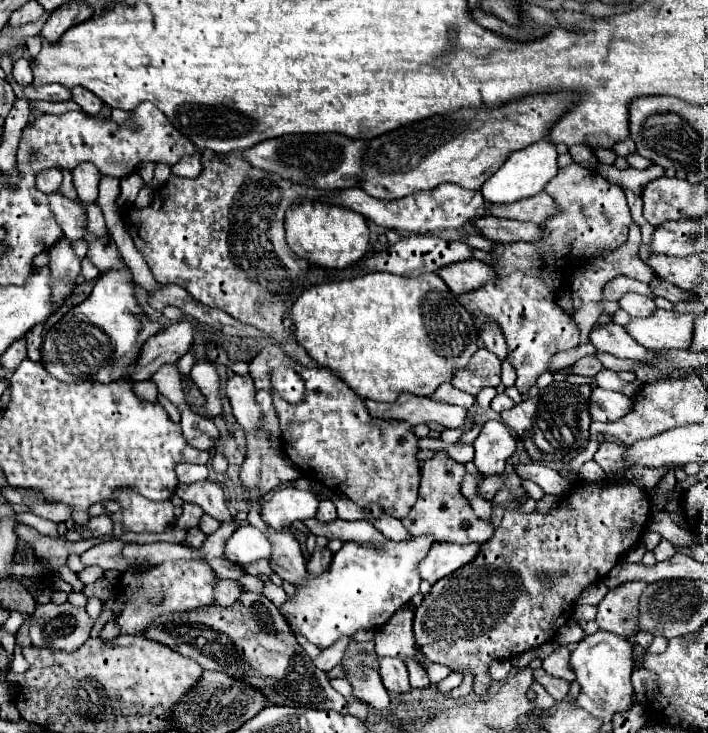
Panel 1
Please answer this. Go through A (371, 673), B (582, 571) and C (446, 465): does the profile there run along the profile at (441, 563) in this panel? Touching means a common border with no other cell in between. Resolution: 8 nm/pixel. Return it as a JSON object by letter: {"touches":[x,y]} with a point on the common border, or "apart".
{"A":"apart","B":{"touches":[460,567]},"C":{"touches":[460,543]}}

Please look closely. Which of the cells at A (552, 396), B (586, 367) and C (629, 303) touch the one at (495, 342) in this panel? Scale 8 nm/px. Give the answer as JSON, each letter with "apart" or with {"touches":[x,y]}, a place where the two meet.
{"A":"apart","B":"apart","C":"apart"}

